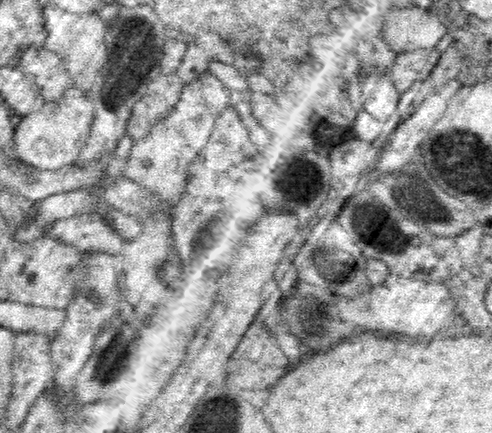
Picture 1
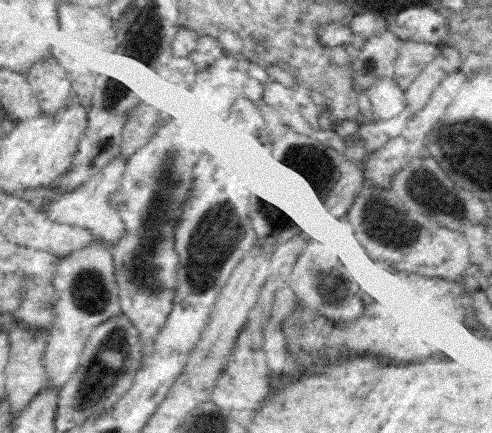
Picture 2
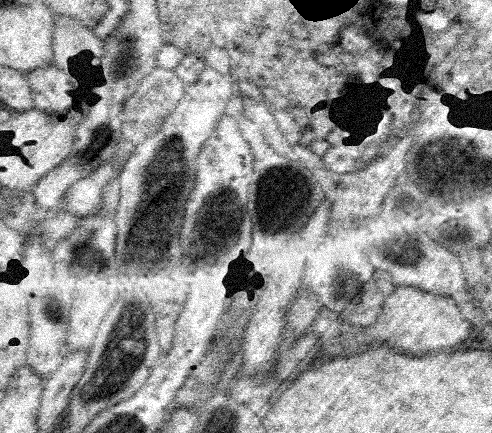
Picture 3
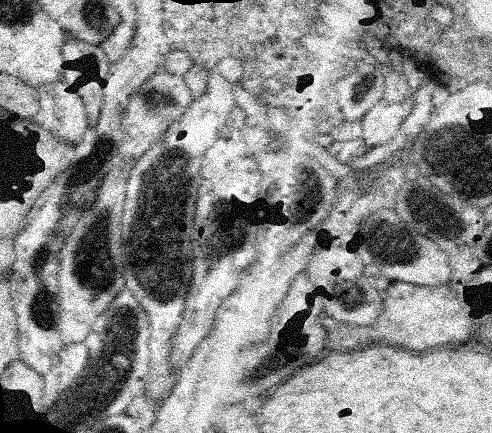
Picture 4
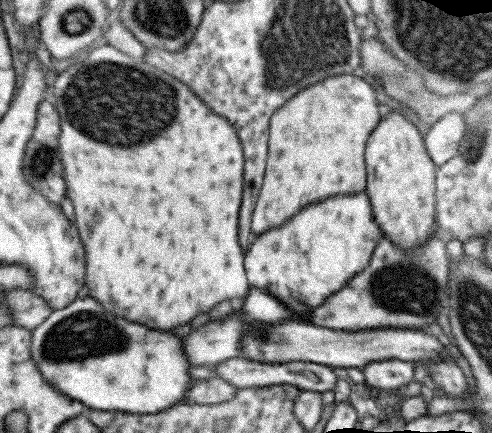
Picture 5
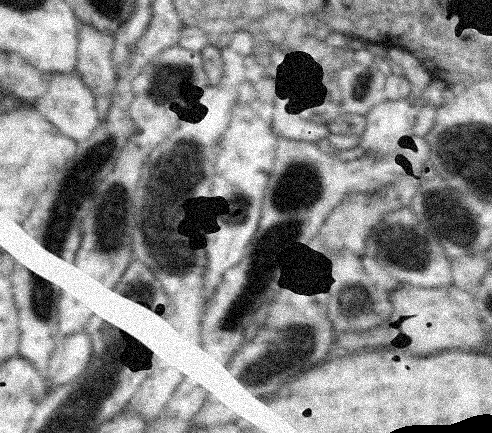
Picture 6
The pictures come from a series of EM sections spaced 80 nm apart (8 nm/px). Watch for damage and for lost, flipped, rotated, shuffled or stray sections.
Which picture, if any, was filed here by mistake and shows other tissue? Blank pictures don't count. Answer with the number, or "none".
5

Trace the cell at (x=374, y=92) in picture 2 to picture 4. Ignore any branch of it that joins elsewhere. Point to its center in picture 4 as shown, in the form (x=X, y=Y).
(x=381, y=123)

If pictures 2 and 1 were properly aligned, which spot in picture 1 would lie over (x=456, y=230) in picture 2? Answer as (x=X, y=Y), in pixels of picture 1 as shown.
(x=449, y=242)

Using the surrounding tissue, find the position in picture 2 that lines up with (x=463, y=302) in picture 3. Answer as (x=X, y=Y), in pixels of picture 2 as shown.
(x=465, y=288)

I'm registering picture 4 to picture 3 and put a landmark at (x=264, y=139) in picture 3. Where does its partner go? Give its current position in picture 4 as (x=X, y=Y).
(x=271, y=149)

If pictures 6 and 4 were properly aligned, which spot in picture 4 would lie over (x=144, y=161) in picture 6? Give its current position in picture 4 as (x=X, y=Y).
(x=134, y=174)

